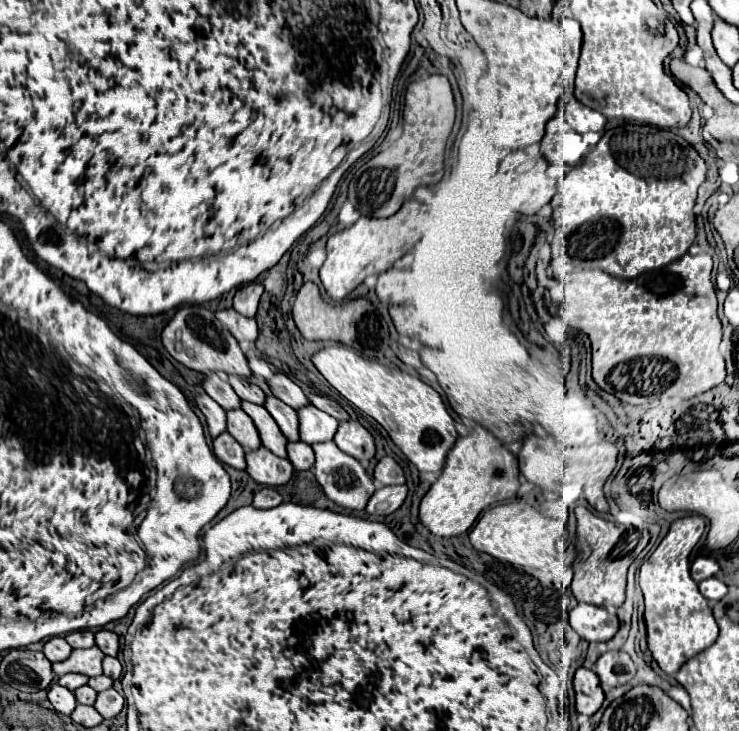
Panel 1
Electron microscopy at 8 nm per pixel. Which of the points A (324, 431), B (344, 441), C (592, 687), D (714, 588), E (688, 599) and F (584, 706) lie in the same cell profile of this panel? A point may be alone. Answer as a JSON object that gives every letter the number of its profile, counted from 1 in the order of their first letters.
{"A":1,"B":2,"C":3,"D":4,"E":5,"F":3}

